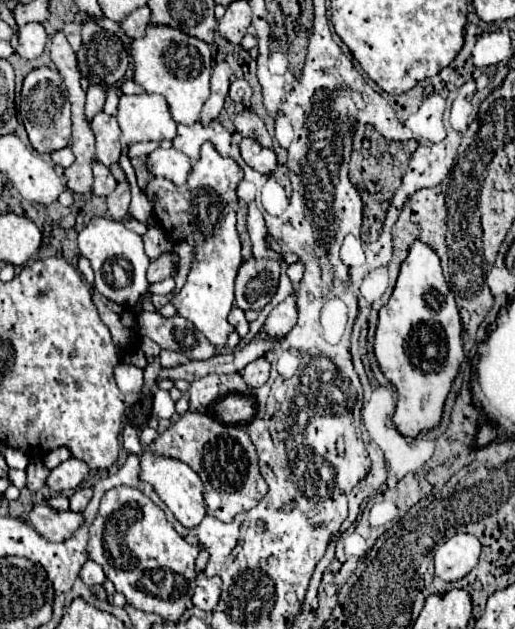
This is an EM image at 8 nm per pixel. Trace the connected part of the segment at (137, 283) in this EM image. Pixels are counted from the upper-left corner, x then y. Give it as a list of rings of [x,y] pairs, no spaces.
[[[96,217],[92,219],[80,233],[78,233],[78,249],[80,255],[86,257],[94,269],[96,281],[94,287],[110,301],[118,305],[134,305],[140,295],[146,293],[148,281],[146,281],[146,269],[148,269],[148,255],[144,251],[142,237],[134,231],[126,229],[120,221]]]

